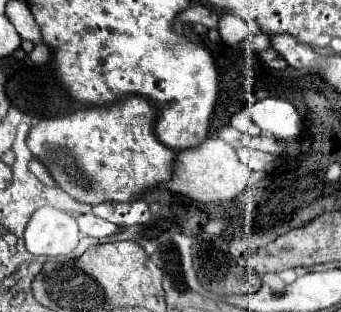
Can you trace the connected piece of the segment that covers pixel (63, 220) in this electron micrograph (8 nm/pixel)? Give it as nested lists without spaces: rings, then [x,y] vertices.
[[[52,206],[36,210],[24,232],[26,250],[36,256],[70,254],[78,244],[76,220]]]

